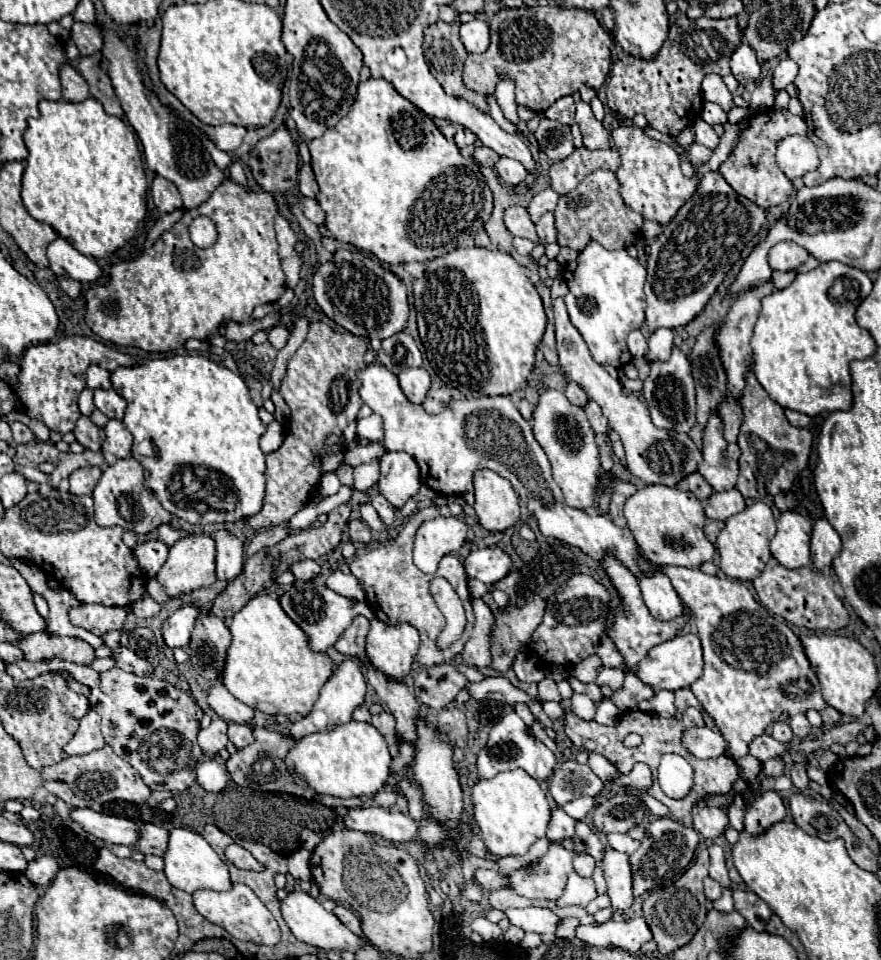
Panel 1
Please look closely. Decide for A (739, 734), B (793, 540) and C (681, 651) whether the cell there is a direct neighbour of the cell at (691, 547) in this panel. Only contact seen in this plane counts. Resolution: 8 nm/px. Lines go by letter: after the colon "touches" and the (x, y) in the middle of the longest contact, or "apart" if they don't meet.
A: touches (679, 566)
B: apart
C: apart

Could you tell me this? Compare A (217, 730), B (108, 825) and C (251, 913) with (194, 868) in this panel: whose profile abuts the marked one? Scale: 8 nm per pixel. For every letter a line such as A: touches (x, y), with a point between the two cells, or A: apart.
A: apart
B: apart
C: touches (213, 889)

